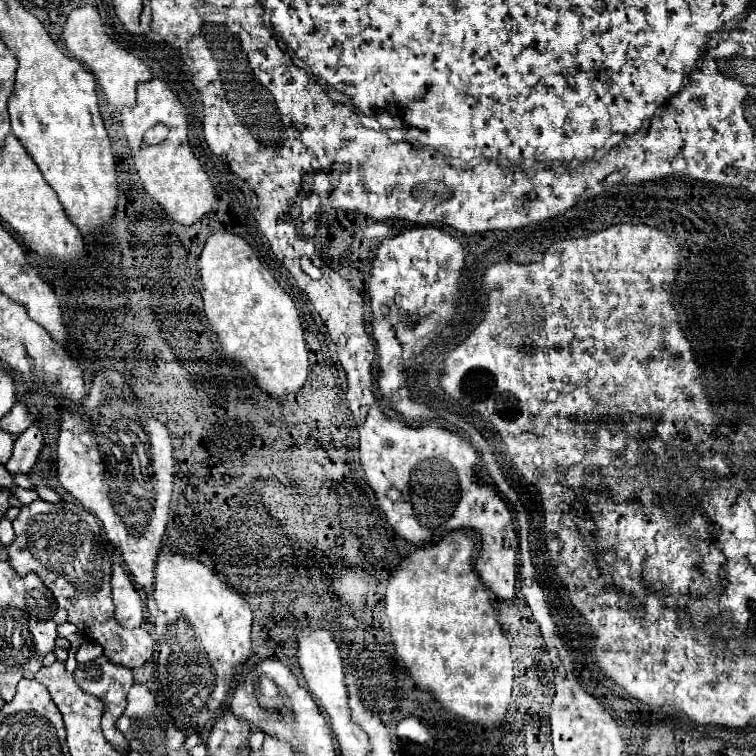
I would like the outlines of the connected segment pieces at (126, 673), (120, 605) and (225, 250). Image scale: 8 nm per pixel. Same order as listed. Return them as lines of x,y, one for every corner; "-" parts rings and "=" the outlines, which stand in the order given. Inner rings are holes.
99,656
97,660
87,662
87,664
83,666
83,670
81,670
81,666
77,666
77,670
75,670
75,678
77,678
77,684
79,684
81,688
85,688
85,692
103,698
103,704
105,704
103,724
101,724
101,726
103,726
103,734
105,734
105,738
107,738
115,748
127,750
129,744
127,744
127,740
123,738
123,734
115,728
115,722
117,722
117,718
123,714
123,710
125,710
125,706
127,706
125,696
127,696
129,688
133,686
133,672
131,672
129,668
125,668
125,666
113,664
107,656
-
81,672
83,672
83,676
85,676
83,680
81,680
=
113,566
111,590
115,602
115,618
119,624
125,628
137,628
143,622
143,604
129,574
121,566
=
213,232
199,256
199,272
201,272
201,296
205,304
205,316
209,326
219,336
219,342
225,354
233,354
243,368
247,368
259,382
261,390
271,396
287,396
297,392
309,374
309,358
303,340
303,326
299,320
299,312
289,298
289,294
277,284
271,272
259,262
257,254
249,246
247,240
235,236
231,232

